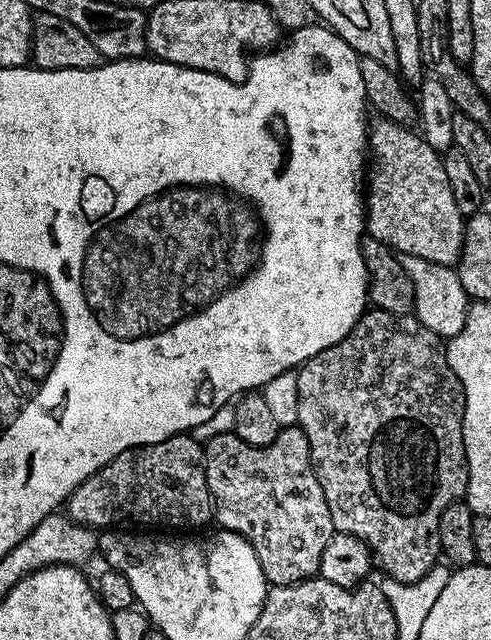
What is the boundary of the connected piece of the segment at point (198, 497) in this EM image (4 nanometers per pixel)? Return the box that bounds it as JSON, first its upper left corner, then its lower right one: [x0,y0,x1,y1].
[66,434,214,530]

